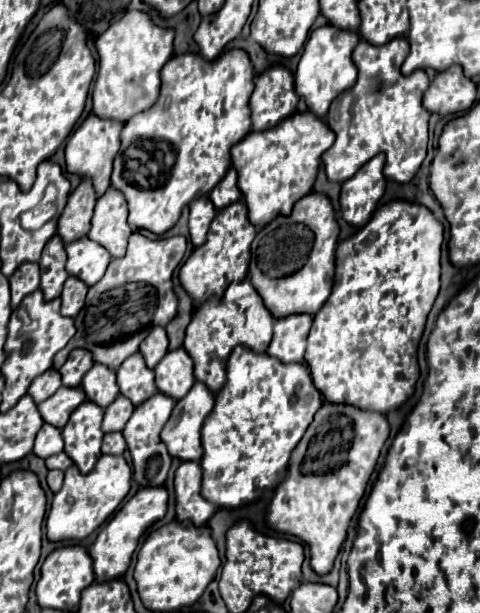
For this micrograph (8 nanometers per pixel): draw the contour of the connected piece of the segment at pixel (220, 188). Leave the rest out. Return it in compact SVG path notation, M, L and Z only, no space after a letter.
M234 167L228 169L228 173L224 175L224 179L212 189L210 193L210 199L214 203L216 209L222 209L222 207L228 207L230 203L236 203L240 199L240 191L238 191L238 183L236 183L236 171Z

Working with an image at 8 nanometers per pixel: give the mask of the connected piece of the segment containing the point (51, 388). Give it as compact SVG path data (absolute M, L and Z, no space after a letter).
M48 369L46 373L42 373L42 375L38 375L34 381L32 381L32 385L30 385L30 389L28 389L28 395L36 401L36 403L42 403L44 399L48 399L48 397L52 397L58 389L60 389L60 373L56 371L56 369Z

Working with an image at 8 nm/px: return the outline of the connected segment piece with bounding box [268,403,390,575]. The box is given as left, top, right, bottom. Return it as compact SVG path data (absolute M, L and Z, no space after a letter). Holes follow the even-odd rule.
M324 403L314 415L302 443L296 447L296 453L288 465L288 475L278 485L270 503L268 523L272 529L296 535L310 545L310 565L318 575L326 575L334 565L388 433L390 427L384 415ZM300 471L324 475L302 475Z

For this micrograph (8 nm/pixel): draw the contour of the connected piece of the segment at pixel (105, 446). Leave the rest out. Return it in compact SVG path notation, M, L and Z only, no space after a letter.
M106 433L104 441L102 441L102 453L108 455L122 455L126 449L126 441L122 437L122 433Z

